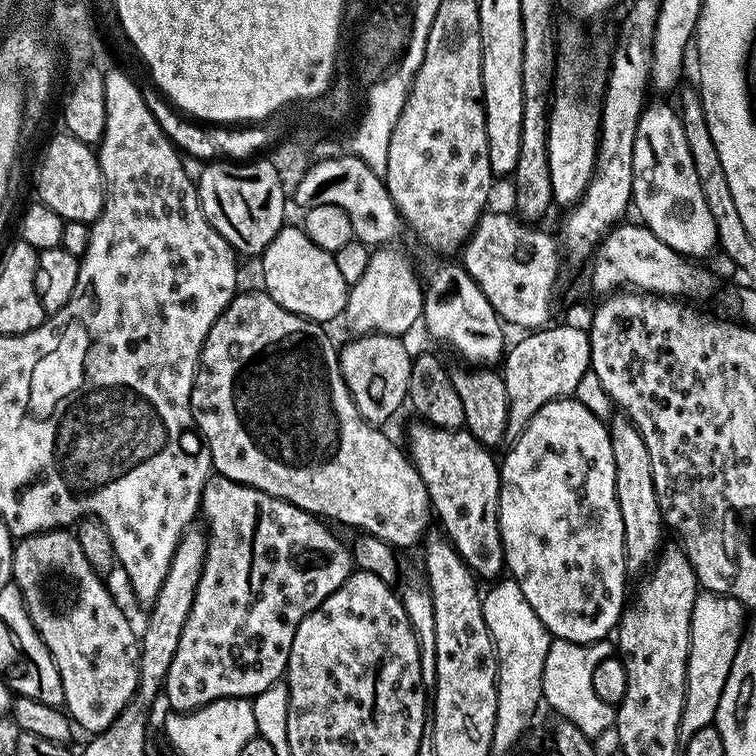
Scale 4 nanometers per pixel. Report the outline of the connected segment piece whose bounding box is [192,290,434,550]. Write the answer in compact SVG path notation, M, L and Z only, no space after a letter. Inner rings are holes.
M263 290L241 291L228 303L226 310L214 322L214 326L210 326L210 334L200 351L200 365L196 368L196 377L192 387L192 422L210 450L215 475L225 476L239 484L262 490L274 498L290 502L325 521L337 520L340 524L360 528L356 530L363 530L369 536L377 536L378 539L385 540L397 549L403 550L416 543L419 545L425 539L424 531L427 530L428 523L433 523L434 520L426 486L418 474L416 465L405 455L402 448L402 453L400 453L399 446L384 433L384 430L369 424L362 418L358 406L354 406L354 398L340 373L337 345L332 345L331 338L320 328L323 327L317 321L307 320L305 316L299 316L278 306L278 302L274 302L274 298L270 298Z

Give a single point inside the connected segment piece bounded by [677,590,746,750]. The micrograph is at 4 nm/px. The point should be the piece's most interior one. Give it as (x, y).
(718, 622)

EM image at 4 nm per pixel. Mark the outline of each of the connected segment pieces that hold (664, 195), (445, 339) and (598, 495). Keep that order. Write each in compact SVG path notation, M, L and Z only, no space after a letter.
M649 103L640 113L638 130L634 138L634 182L632 183L631 207L636 208L639 223L649 228L666 246L689 258L704 258L717 251L714 217L702 194L702 186L698 186L698 173L694 170L694 158L690 158L690 146L686 146L684 124L680 121L680 113L668 104Z
M463 263L456 264L436 264L429 274L428 280L426 276L426 295L424 298L424 315L422 317L423 327L428 327L428 332L436 340L441 340L448 348L453 348L458 355L464 360L469 360L472 366L492 366L492 364L501 359L506 352L506 343L504 344L505 325L502 323L500 316L494 310L494 306L490 306L490 302L486 298L486 294L482 294L482 290L478 286L478 282L474 282L474 278L470 278L470 274L464 269Z
M561 398L546 402L534 418L522 430L522 434L511 441L508 453L504 460L499 461L500 470L500 501L498 502L498 522L500 523L500 537L504 547L504 563L511 579L518 582L522 594L526 594L526 602L534 606L534 614L542 618L548 635L557 640L569 640L579 644L592 644L596 640L611 637L617 631L620 617L624 614L626 600L624 601L624 583L630 579L628 563L624 557L624 535L622 534L622 514L618 510L616 501L616 487L614 486L614 446L610 446L608 424L599 420L582 402L574 398Z

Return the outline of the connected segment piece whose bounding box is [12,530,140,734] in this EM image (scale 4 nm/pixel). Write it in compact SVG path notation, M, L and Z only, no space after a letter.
M53 530L23 537L12 549L12 580L20 587L20 592L24 595L26 610L34 622L36 633L42 638L42 642L48 647L54 662L58 666L58 674L62 678L63 707L66 709L67 715L74 721L77 729L78 727L85 728L88 734L99 734L102 730L106 730L106 726L110 726L110 722L114 722L118 713L130 703L136 689L138 674L140 673L140 641L137 629L132 629L127 614L116 605L115 598L108 593L107 586L100 581L103 580L101 573L94 571L90 562L86 562L86 554L82 554L82 546L78 546L78 538L71 531Z

